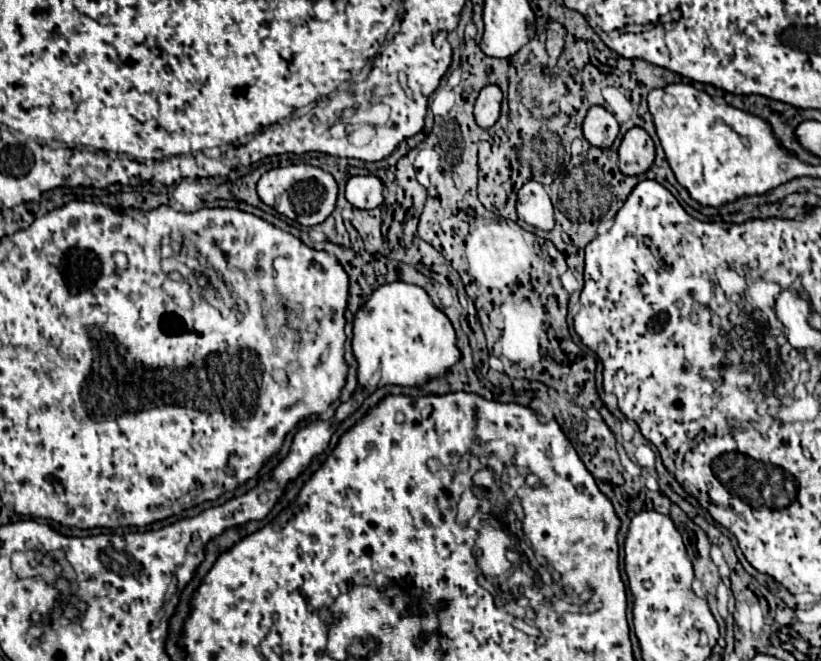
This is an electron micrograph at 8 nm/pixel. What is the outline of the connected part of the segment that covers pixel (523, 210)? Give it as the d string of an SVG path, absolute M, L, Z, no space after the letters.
M534 180L526 182L518 192L516 210L518 210L518 216L534 228L540 228L544 232L554 228L554 208L552 208L550 196L544 190L544 186Z

